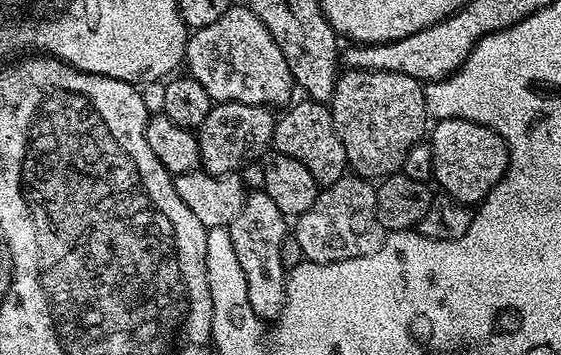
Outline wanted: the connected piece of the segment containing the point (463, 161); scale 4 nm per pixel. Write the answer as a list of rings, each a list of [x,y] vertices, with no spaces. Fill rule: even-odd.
[[[447,116],[441,120],[435,121],[433,123],[432,129],[428,134],[429,146],[431,148],[431,156],[434,158],[434,168],[433,168],[433,181],[438,181],[438,186],[443,195],[447,198],[453,198],[454,201],[463,204],[477,204],[485,198],[486,194],[497,184],[500,179],[504,176],[506,171],[506,166],[510,163],[510,154],[506,151],[506,141],[496,131],[491,128],[491,126],[482,126],[479,122],[473,122],[472,120],[464,120],[463,118],[455,118],[453,116]]]

